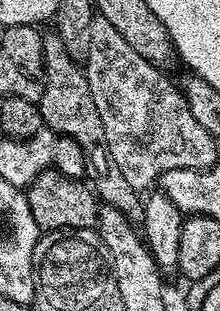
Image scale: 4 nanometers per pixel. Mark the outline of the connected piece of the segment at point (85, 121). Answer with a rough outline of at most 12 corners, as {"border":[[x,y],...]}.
{"border":[[54,31],[43,38],[45,126],[78,143],[104,205],[139,222],[85,70]]}

